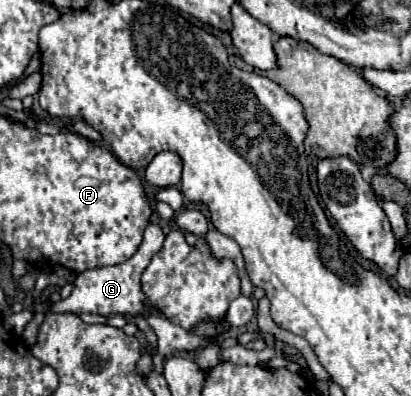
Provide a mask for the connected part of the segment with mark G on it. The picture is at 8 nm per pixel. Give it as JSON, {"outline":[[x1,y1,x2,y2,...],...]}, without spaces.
{"outline":[[148,224,144,230,144,240,130,260,116,266,104,266,98,270,86,270,78,274,76,280,72,282,74,284,72,294,66,300,56,302,56,306,50,306,50,310,90,312,90,314,102,314,102,316,110,316,110,314,130,314,130,316,158,314,160,316,160,310,156,310,156,306,152,306,148,298,144,298,144,290,140,290,140,278,142,278,142,272,148,268,148,262,152,260,152,256,160,252,162,244,164,244,164,234,160,226]]}

